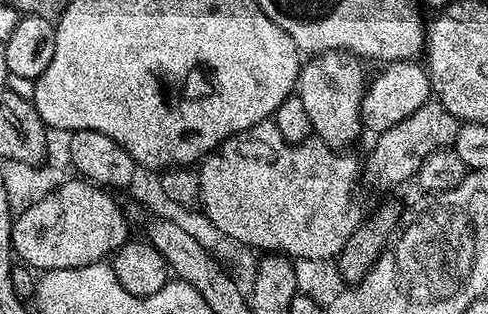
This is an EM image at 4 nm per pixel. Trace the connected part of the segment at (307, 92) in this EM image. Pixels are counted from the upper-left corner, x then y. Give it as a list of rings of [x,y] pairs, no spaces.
[[[323,50],[322,53],[307,57],[303,61],[302,68],[298,72],[298,80],[296,83],[296,97],[304,103],[304,108],[308,112],[308,120],[312,120],[312,128],[314,134],[321,138],[322,141],[327,142],[329,146],[335,148],[350,148],[350,145],[357,140],[361,134],[364,134],[364,127],[362,124],[362,94],[365,92],[368,85],[367,75],[362,75],[363,63],[360,61],[357,54],[348,54],[344,50]]]

